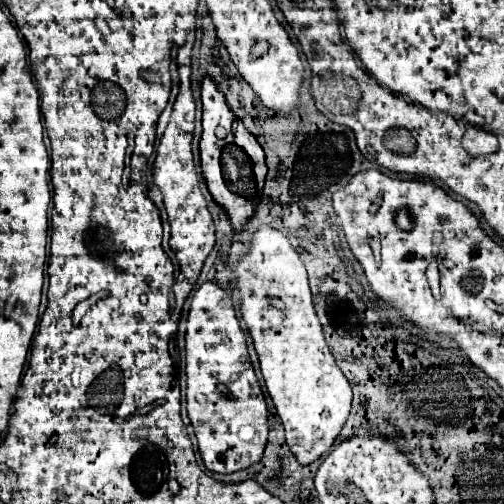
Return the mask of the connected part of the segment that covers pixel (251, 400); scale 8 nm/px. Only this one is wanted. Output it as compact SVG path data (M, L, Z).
M205 282L193 296L187 334L187 412L199 442L203 464L221 474L243 470L261 460L267 444L267 406L255 378L245 332L239 326L231 296Z

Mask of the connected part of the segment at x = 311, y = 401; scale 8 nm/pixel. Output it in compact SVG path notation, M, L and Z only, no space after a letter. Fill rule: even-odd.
M263 224L253 232L247 254L243 254L235 264L233 282L241 294L241 316L253 338L267 392L275 404L277 416L285 426L287 446L297 456L299 464L311 464L331 448L345 426L351 410L351 386L337 368L335 358L323 338L323 330L311 302L307 270L285 234Z

